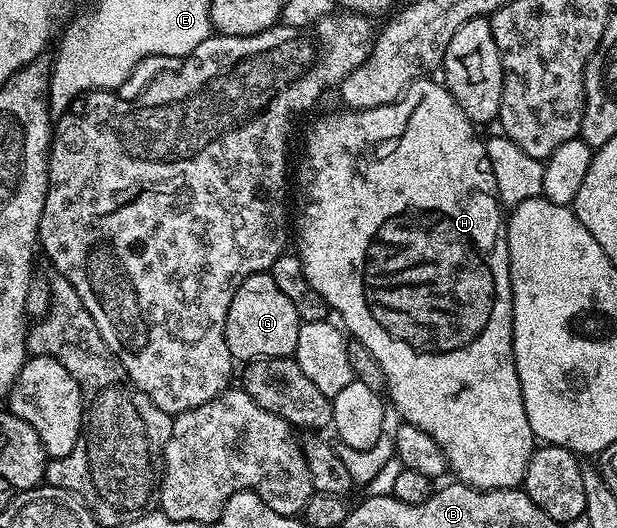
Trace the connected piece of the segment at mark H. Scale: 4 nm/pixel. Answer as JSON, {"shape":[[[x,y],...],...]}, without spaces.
{"shape":[[[433,77],[416,79],[405,89],[404,95],[387,105],[379,105],[371,109],[355,111],[352,109],[341,109],[338,115],[325,115],[313,127],[313,132],[305,139],[305,152],[301,155],[301,160],[295,163],[295,179],[297,175],[297,211],[301,216],[297,219],[297,247],[295,253],[301,258],[303,273],[307,273],[307,281],[311,281],[311,289],[327,301],[338,320],[343,324],[344,330],[348,332],[354,340],[361,342],[371,351],[371,356],[379,361],[383,373],[386,375],[387,399],[402,416],[404,422],[415,425],[423,429],[423,433],[435,437],[439,449],[443,449],[445,461],[450,472],[454,471],[456,478],[469,487],[477,487],[481,491],[494,491],[495,489],[520,488],[525,481],[525,470],[529,464],[529,459],[535,450],[535,440],[531,433],[531,421],[527,421],[527,409],[523,405],[523,393],[519,385],[519,373],[515,369],[515,357],[513,356],[513,294],[511,293],[511,273],[509,272],[509,246],[507,245],[507,215],[503,210],[501,198],[497,196],[497,186],[495,185],[495,173],[491,173],[491,161],[487,157],[485,139],[477,136],[478,128],[459,109],[459,105],[451,97],[451,93],[445,88],[444,82],[433,80]]]}

